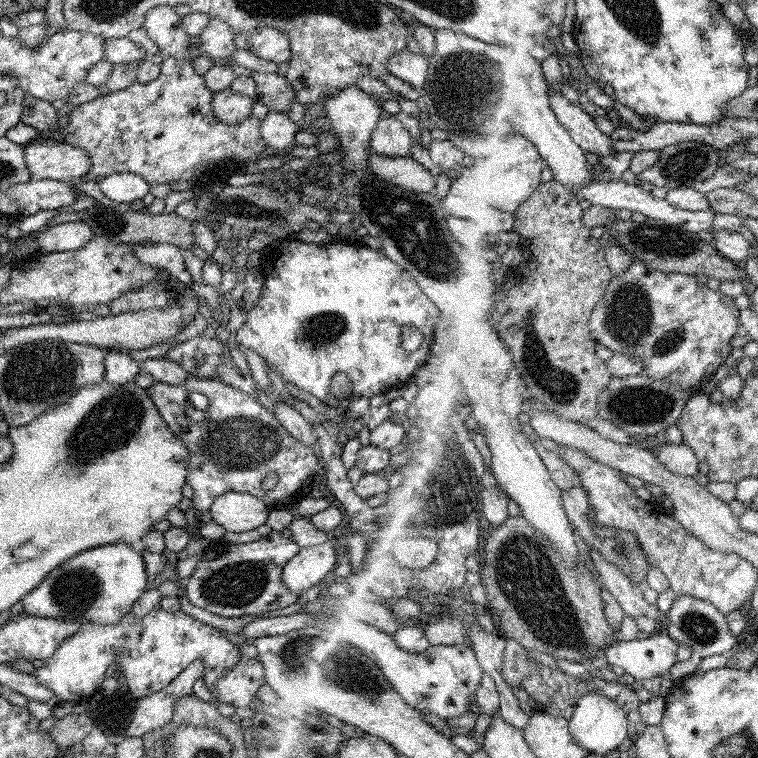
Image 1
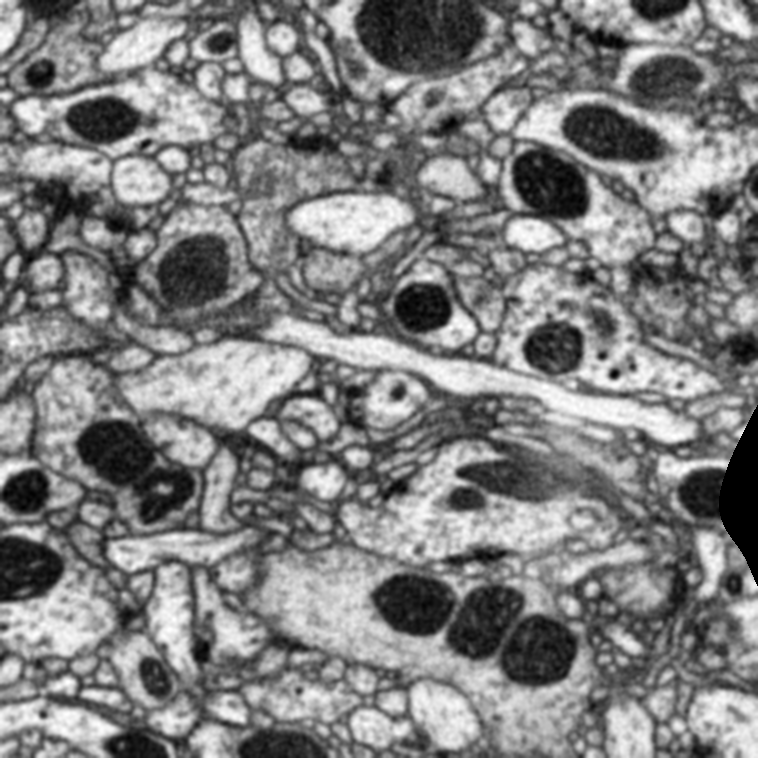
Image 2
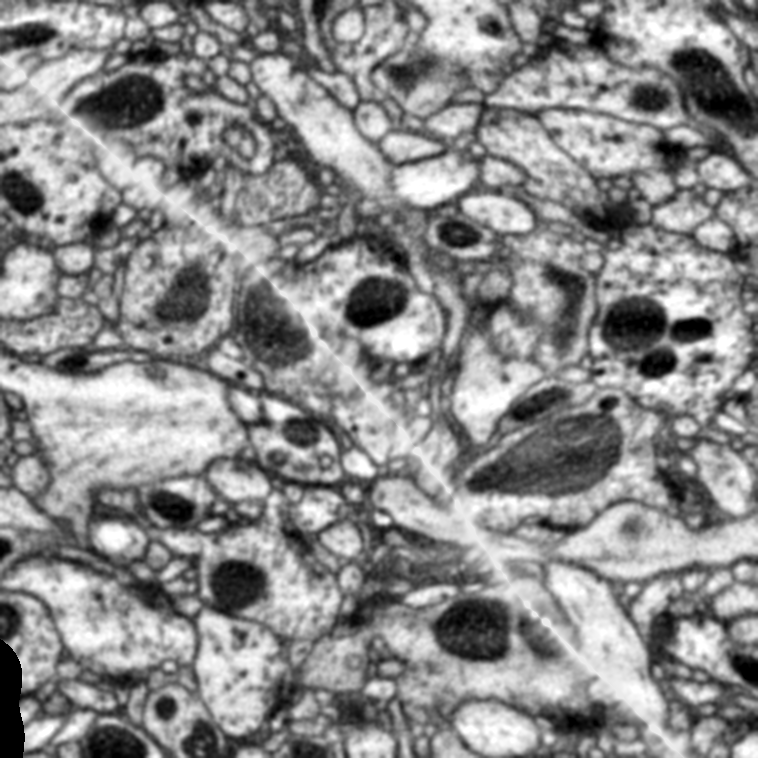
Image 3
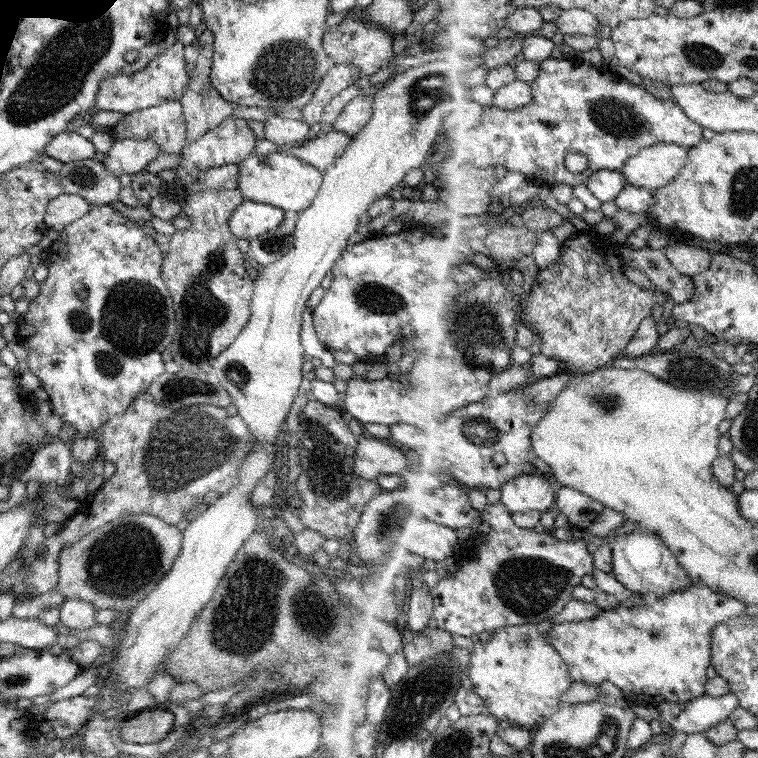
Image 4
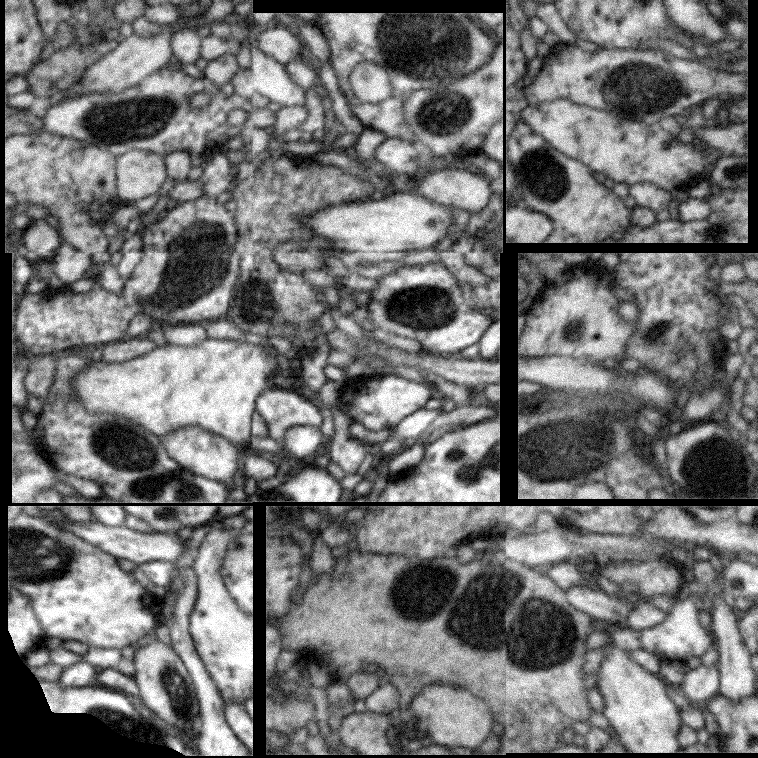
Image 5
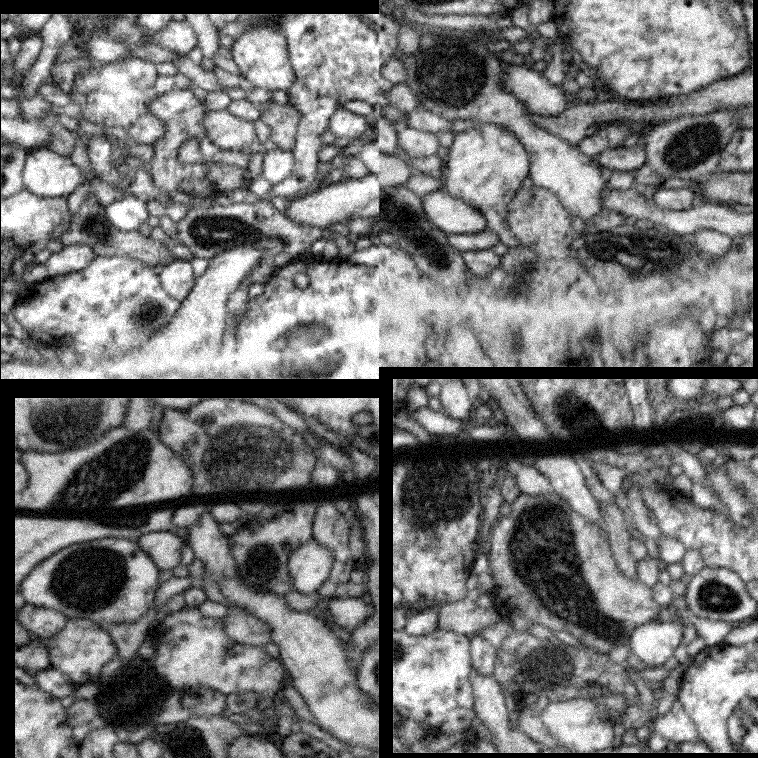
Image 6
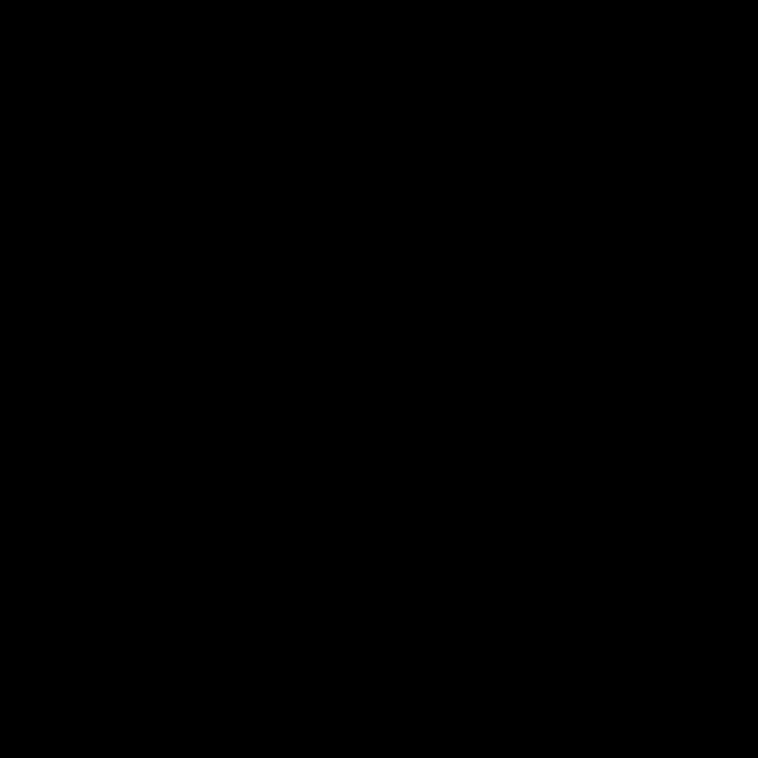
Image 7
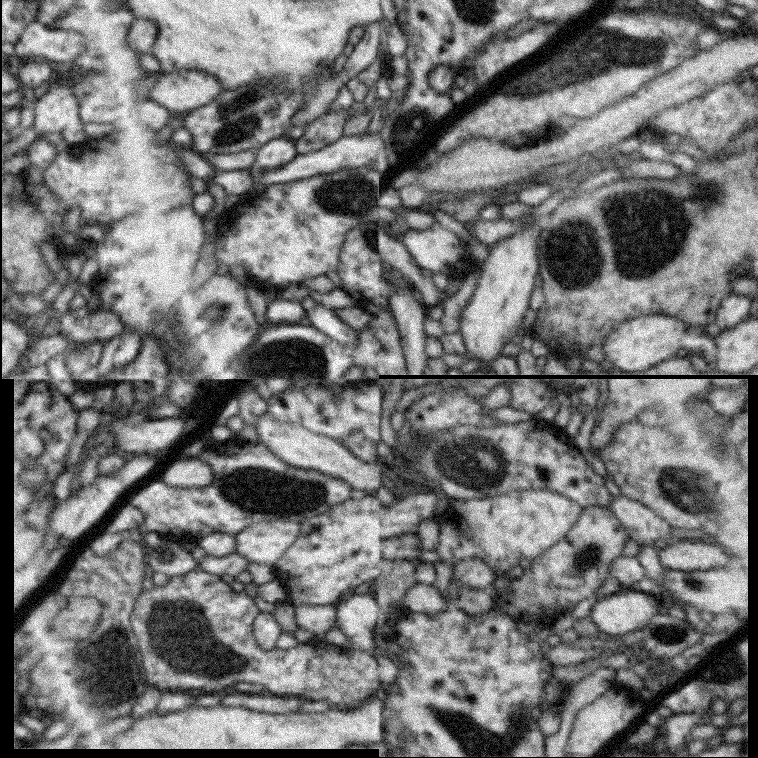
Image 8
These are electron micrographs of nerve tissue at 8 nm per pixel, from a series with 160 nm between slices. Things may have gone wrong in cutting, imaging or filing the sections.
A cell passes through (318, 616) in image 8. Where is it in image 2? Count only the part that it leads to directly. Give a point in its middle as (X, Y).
(47, 271)

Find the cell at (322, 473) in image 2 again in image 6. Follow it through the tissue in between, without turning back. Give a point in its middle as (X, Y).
(310, 565)

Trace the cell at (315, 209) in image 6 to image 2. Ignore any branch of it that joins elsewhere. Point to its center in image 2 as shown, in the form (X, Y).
(446, 174)

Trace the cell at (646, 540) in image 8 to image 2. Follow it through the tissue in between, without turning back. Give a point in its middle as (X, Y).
(504, 110)

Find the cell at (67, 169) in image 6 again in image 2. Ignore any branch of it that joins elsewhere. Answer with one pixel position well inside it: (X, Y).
(139, 182)

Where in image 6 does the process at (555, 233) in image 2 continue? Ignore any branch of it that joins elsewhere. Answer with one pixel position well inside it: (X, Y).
(450, 214)

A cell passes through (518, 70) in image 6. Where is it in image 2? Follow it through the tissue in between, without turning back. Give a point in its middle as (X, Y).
(689, 226)

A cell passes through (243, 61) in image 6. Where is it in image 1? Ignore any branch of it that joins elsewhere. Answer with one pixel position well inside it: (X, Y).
(267, 43)

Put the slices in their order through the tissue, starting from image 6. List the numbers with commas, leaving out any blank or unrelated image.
6, 1, 4, 3, 8, 5, 2

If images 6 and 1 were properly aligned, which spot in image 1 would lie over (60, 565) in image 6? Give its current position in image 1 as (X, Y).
(47, 577)

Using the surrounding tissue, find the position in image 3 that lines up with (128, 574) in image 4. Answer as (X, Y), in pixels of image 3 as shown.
(622, 554)

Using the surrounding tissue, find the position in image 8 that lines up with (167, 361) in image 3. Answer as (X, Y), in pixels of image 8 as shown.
(207, 706)

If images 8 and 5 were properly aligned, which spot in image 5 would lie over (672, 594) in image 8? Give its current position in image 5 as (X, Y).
(477, 228)

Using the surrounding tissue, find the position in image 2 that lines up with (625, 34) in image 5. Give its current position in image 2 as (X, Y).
(643, 22)

